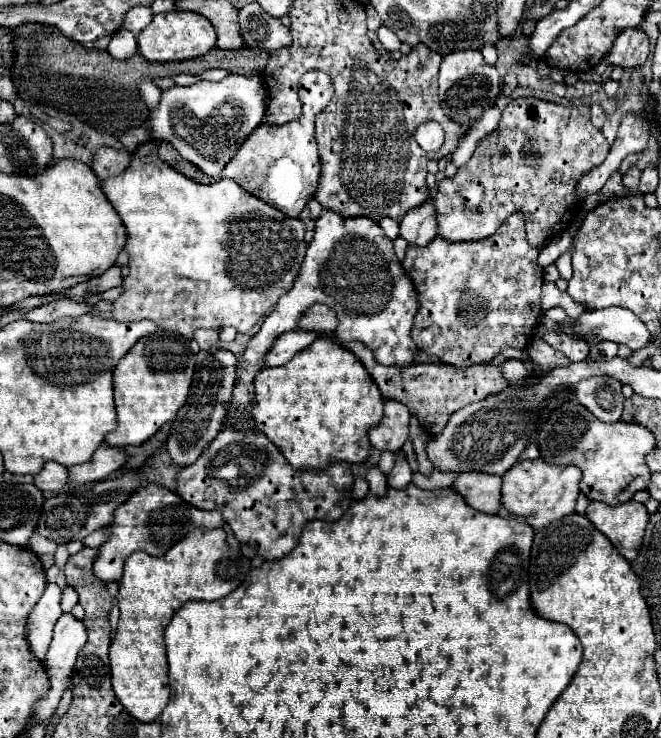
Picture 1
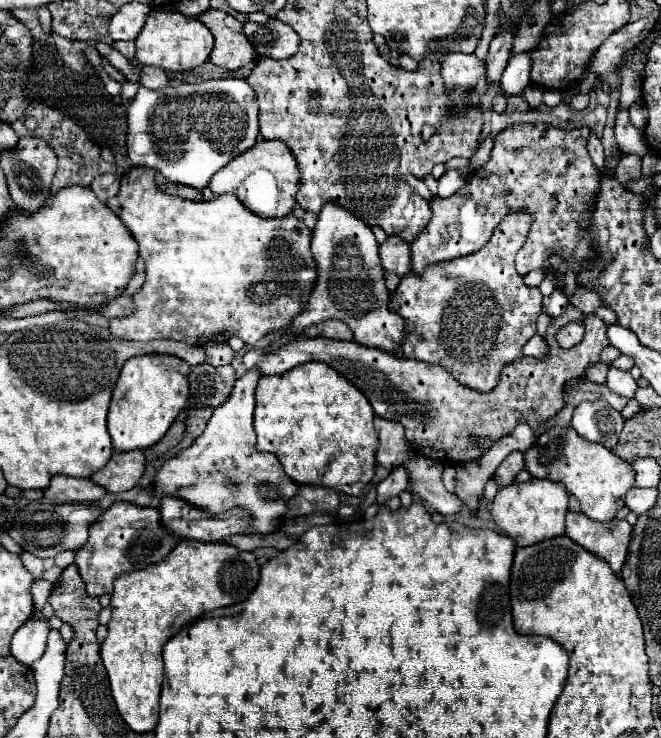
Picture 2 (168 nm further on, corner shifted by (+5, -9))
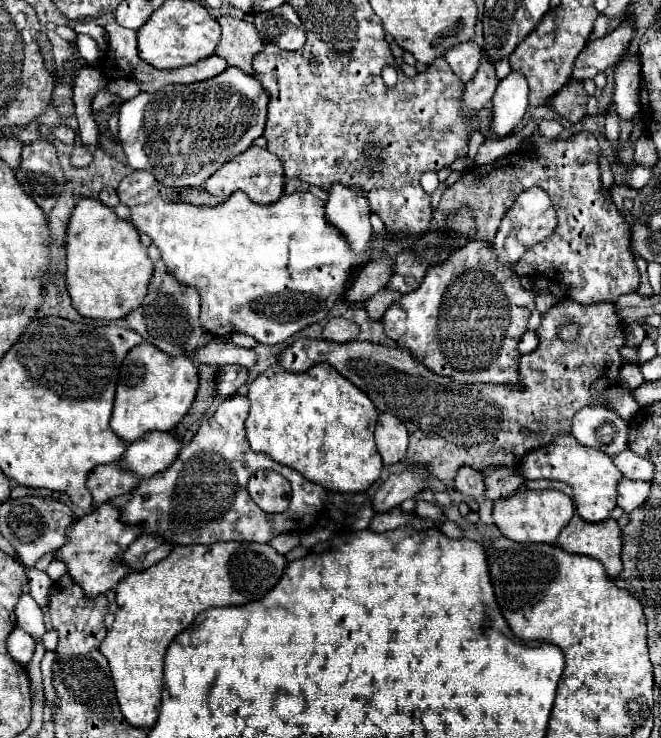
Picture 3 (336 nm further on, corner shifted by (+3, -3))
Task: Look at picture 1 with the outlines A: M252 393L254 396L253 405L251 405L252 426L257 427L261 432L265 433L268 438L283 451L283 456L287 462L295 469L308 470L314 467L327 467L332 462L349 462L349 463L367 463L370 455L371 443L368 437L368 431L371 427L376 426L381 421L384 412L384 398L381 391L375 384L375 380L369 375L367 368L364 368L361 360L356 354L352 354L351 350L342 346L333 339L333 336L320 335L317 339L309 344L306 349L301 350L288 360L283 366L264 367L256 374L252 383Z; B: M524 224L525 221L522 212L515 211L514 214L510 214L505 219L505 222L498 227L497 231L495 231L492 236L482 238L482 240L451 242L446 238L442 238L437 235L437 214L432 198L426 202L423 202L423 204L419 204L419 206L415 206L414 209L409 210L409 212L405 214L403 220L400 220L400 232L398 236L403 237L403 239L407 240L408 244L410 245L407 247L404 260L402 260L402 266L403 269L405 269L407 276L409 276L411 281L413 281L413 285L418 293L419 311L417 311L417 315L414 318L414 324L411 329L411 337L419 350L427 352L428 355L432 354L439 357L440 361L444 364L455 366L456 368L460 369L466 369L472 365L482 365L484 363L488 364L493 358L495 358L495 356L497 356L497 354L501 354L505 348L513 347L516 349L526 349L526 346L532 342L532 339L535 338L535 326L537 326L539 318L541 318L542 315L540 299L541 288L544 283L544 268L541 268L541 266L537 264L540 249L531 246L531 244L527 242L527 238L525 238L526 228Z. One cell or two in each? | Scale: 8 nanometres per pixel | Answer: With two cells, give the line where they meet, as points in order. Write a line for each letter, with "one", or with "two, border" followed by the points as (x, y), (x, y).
A: one
B: two, border (437, 235), (425, 245), (410, 245)

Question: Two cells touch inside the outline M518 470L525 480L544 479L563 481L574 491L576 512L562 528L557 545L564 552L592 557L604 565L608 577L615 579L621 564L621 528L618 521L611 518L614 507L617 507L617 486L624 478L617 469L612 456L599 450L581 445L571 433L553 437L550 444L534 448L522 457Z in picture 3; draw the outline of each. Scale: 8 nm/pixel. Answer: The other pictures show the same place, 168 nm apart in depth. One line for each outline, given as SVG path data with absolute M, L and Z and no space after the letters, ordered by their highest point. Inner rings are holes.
M571 433L553 437L550 444L534 448L522 457L518 470L525 480L544 479L563 481L574 491L576 511L581 519L599 523L611 518L614 507L617 507L617 486L624 478L617 469L612 456L599 450L581 445Z
M577 511L562 528L557 545L564 552L592 557L604 565L608 577L615 579L621 564L621 528L616 519L608 518L599 523L581 519Z

